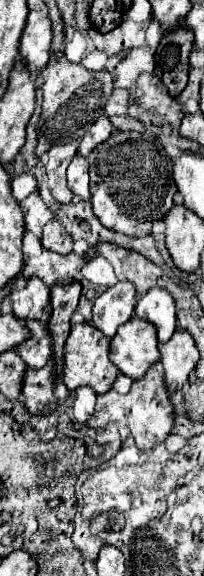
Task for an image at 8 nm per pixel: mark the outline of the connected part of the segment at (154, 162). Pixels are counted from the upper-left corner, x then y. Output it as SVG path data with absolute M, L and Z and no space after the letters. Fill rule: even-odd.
M151 131L117 133L109 137L109 141L97 145L91 151L89 163L93 213L107 229L125 235L141 235L145 233L143 219L153 221L153 217L157 219L173 207L173 195L177 193L177 185L173 181L171 157L165 153L161 141ZM113 163L117 167L113 167Z

